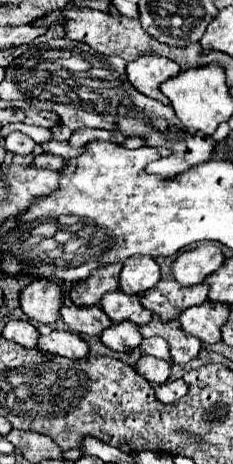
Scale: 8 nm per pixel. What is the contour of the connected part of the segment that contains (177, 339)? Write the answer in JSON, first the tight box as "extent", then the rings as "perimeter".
{"extent":[140,316,202,364],"perimeter":[[[152,316],[152,320],[144,326],[140,326],[140,334],[144,338],[150,336],[162,336],[170,344],[170,352],[174,358],[174,364],[188,364],[192,358],[198,356],[202,342],[194,336],[188,336],[178,320],[162,322],[158,316]]]}

